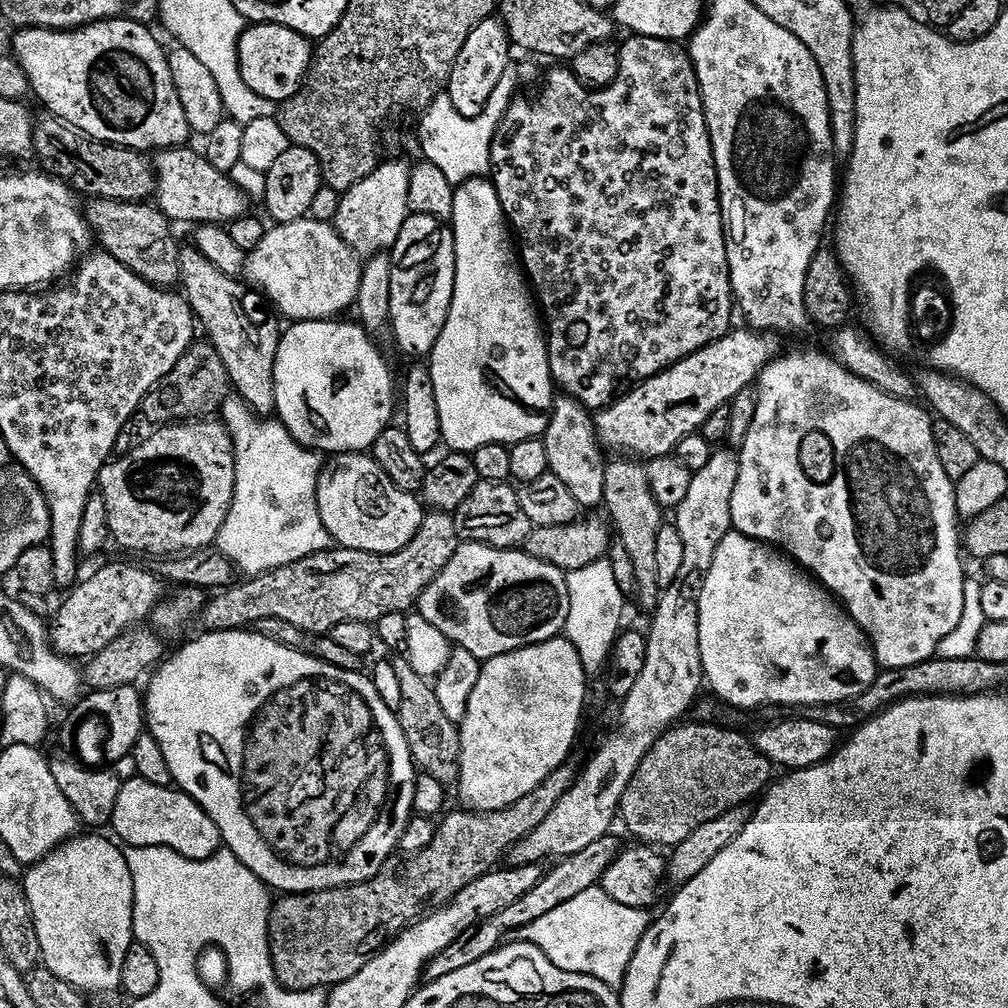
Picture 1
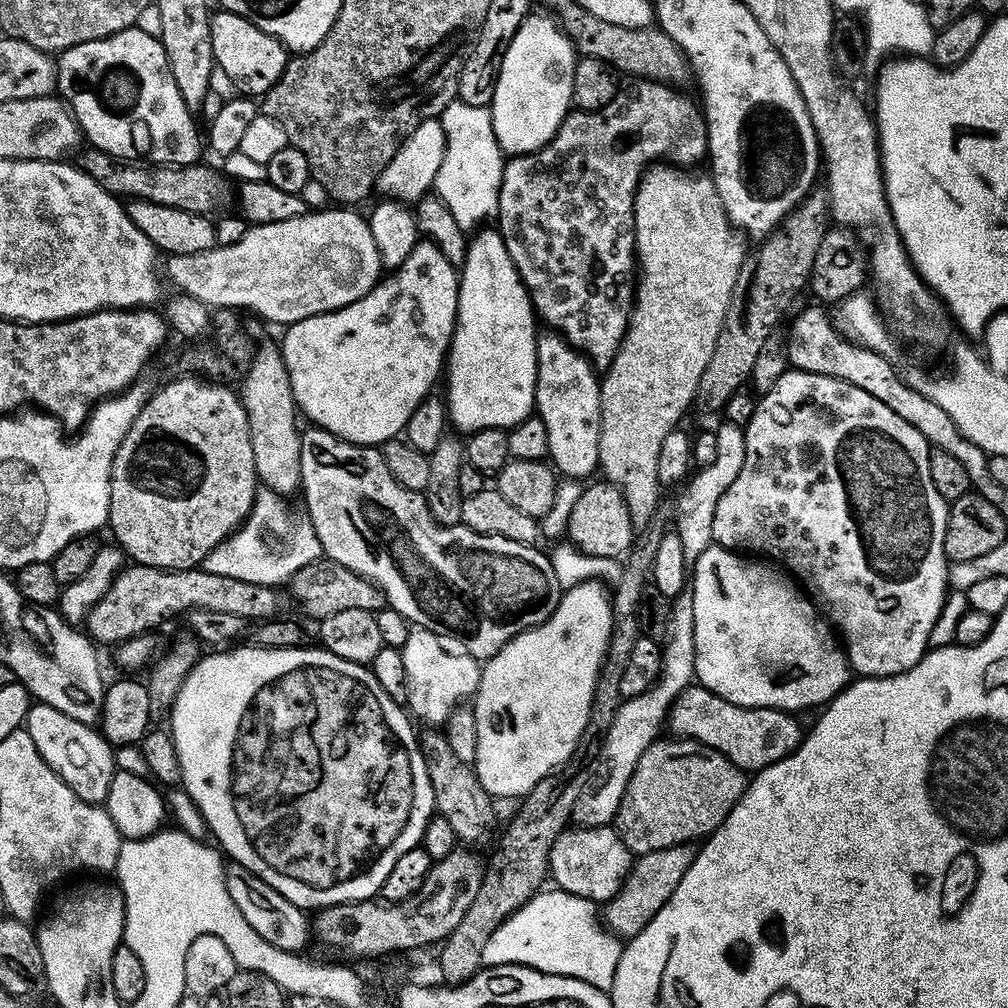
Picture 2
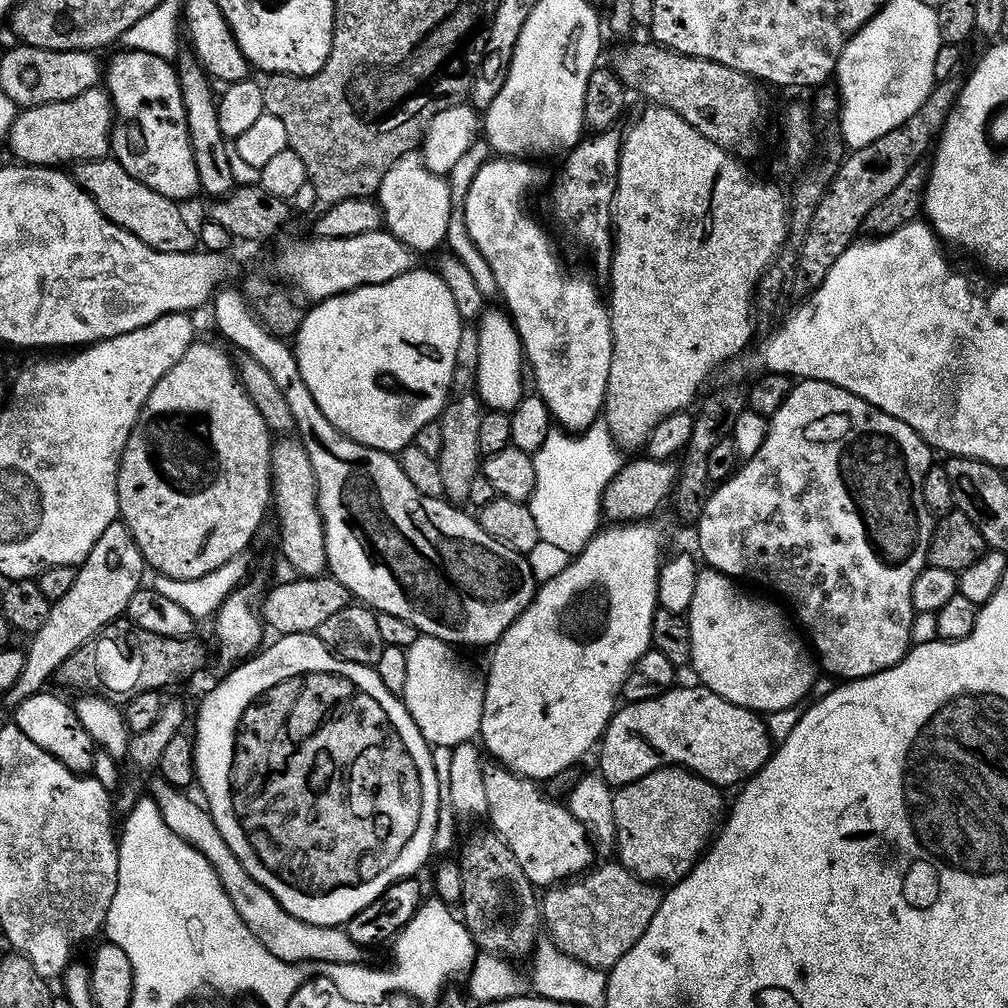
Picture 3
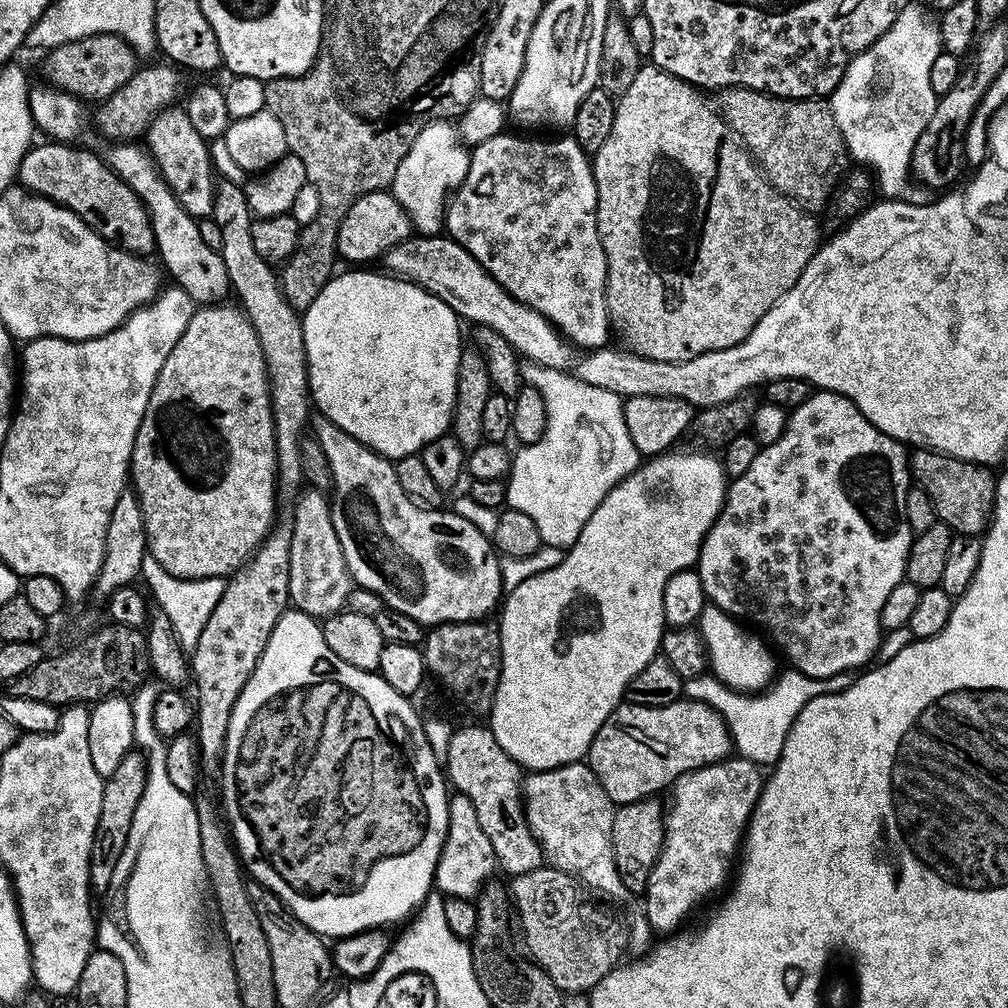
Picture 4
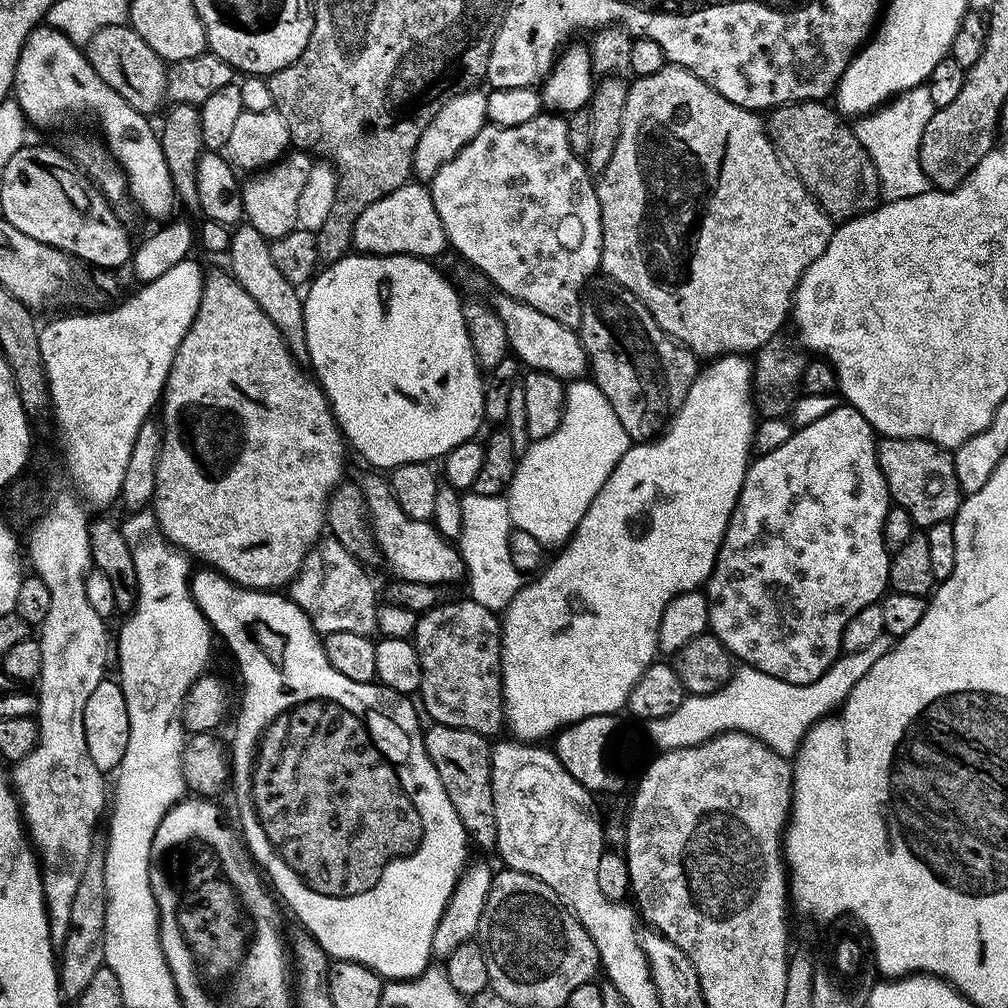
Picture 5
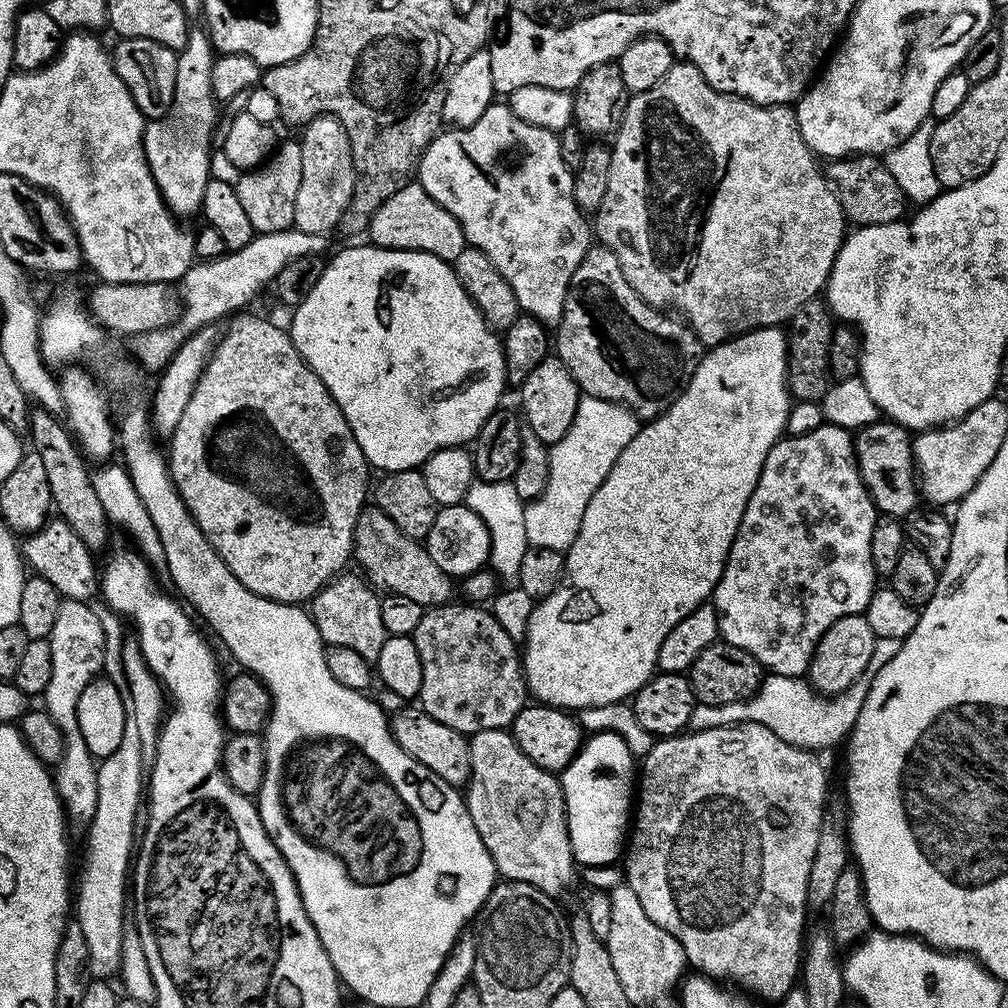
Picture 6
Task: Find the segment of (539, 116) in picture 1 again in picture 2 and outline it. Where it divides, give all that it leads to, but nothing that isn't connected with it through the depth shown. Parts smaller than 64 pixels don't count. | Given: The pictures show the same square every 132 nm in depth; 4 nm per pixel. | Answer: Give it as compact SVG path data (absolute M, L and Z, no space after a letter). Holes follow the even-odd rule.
M639 78L631 82L624 82L617 87L610 106L600 112L582 112L572 110L561 122L559 130L554 134L551 143L536 152L526 153L505 159L504 173L501 178L500 202L498 209L498 231L506 242L506 250L510 250L510 258L524 279L528 288L528 295L532 297L532 307L539 319L548 323L549 329L555 330L563 336L577 352L583 352L597 370L607 370L612 365L612 359L618 354L624 335L628 332L628 318L634 307L634 293L638 279L638 265L636 263L636 227L634 226L634 210L636 209L636 188L649 166L657 162L667 162L672 166L692 166L700 159L708 156L708 126L703 111L696 108L675 87L645 82Z

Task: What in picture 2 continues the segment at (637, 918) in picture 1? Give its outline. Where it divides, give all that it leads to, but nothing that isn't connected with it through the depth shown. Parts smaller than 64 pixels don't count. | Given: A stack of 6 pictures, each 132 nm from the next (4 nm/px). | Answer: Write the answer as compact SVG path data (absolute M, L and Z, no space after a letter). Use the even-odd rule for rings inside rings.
M548 891L533 896L514 913L516 924L505 923L496 932L497 941L508 939L504 944L504 952L508 955L505 957L515 957L527 968L536 968L539 972L578 978L582 982L590 982L590 986L595 988L611 989L620 961L621 941L602 923L593 901L578 898L569 892ZM528 919L532 919L532 932L536 935L536 940L529 944ZM512 940L516 940L516 944ZM515 952L516 956L512 956Z

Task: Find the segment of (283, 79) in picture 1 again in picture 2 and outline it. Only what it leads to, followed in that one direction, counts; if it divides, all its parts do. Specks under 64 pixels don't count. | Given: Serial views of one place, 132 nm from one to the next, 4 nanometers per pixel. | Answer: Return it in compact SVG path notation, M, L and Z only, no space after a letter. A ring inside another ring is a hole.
M216 10L212 12L210 42L214 50L216 67L226 70L226 78L234 82L237 93L252 98L263 97L265 92L282 78L290 59L290 53L277 36L258 30L246 18L233 12Z

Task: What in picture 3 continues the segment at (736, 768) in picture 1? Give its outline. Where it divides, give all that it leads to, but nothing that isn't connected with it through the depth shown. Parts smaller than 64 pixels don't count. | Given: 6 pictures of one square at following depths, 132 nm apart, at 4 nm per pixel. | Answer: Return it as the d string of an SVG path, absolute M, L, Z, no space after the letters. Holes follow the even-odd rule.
M675 766L656 768L634 782L619 785L612 793L615 859L649 882L684 879L717 831L720 811L726 808L726 800L724 804L720 796L721 789L715 784Z

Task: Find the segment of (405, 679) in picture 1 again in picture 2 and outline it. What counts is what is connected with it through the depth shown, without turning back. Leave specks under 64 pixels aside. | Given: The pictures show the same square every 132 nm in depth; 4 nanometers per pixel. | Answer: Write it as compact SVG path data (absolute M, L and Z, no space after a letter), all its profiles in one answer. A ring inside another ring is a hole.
M421 731L418 739L426 762L426 770L430 774L430 786L434 790L435 811L450 822L450 827L461 845L476 846L472 844L486 843L491 838L492 831L493 836L497 831L493 797L488 795L480 779L476 777L475 767L462 762L462 758L454 754L450 742L446 742L443 731L426 731L430 732Z

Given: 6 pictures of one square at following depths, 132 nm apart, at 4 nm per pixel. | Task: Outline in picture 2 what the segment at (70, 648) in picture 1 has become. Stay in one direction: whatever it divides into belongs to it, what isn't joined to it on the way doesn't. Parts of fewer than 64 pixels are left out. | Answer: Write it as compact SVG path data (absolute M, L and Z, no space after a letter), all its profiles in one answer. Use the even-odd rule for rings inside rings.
M129 563L114 578L110 590L88 611L86 632L97 645L115 646L135 636L151 633L168 615L186 614L194 608L218 610L221 614L238 614L250 622L270 620L281 615L280 596L271 584L242 582L242 578L226 578L210 574L203 567L170 572L166 568L151 568Z

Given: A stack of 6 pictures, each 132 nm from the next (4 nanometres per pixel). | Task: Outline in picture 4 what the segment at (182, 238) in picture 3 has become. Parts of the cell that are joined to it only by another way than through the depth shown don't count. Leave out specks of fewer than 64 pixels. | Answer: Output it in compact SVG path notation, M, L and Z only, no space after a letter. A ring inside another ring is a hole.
M68 142L43 143L33 143L22 158L18 173L19 187L26 189L27 192L33 192L36 196L44 196L48 200L54 201L55 204L61 204L63 208L68 208L74 214L78 214L78 218L82 218L82 222L86 222L86 226L90 226L108 243L115 244L123 248L125 252L137 256L151 257L156 250L156 239L148 217L148 209L144 207L138 194L134 194L134 190L130 190L130 186L126 186L126 182L122 182L118 173L101 157L99 160L94 153L87 152L84 148L76 148L80 146L73 146Z

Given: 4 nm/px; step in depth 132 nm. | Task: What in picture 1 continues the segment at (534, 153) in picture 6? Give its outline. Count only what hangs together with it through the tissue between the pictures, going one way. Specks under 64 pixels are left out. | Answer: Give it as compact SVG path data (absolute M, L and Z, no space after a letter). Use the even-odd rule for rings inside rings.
M557 395L542 439L546 446L548 471L562 478L562 482L566 482L566 490L574 494L581 509L595 509L592 507L595 504L597 507L604 499L602 482L606 456L601 449L600 441L596 439L596 430L592 426L589 409L577 402L573 396Z

